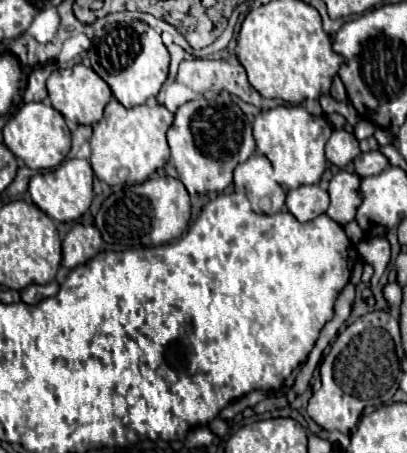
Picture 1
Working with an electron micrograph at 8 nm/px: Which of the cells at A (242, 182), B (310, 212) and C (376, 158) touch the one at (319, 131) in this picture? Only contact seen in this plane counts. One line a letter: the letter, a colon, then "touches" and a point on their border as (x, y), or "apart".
A: touches (272, 169)
B: touches (304, 185)
C: apart

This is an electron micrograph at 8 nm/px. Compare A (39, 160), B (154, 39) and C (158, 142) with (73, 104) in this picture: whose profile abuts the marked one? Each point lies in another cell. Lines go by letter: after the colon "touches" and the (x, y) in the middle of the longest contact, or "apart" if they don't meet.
A: touches (59, 112)
B: touches (102, 79)
C: touches (103, 110)

